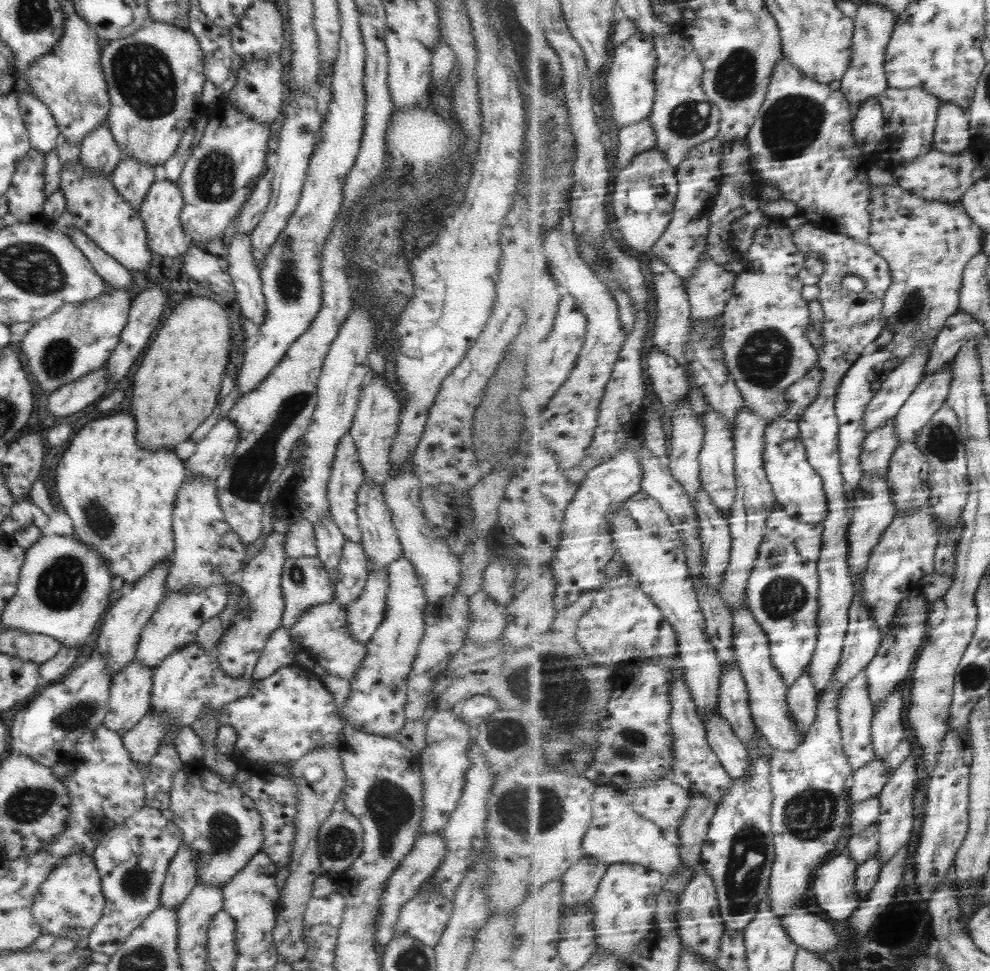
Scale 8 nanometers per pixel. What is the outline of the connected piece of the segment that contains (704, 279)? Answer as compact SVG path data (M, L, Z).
M710 252L704 254L702 266L688 280L688 294L691 294L692 318L698 324L716 324L708 319L722 318L730 298L735 294L738 276L724 270L712 260Z

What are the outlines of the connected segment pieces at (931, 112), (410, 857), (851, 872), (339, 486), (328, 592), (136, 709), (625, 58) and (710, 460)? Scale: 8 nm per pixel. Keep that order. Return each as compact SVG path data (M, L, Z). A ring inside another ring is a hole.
M924 86L916 88L888 88L880 95L880 104L885 112L884 132L886 137L882 141L878 159L879 165L893 172L908 162L914 162L928 152L932 152L936 144L936 126L940 116L942 100L935 94L928 92Z
M442 830L434 833L422 833L420 834L412 850L402 859L402 862L396 867L391 878L388 879L387 888L384 897L382 897L382 915L379 919L379 926L377 927L377 942L379 948L383 949L388 943L392 941L393 934L392 926L397 922L398 912L404 905L404 902L411 900L413 896L417 894L421 885L426 882L430 877L435 874L435 870L440 866L440 862L446 858L446 841L444 841L444 835Z
M842 852L822 866L820 878L816 878L816 896L820 906L834 920L846 921L863 906L863 896L857 890L858 859L849 852Z
M347 433L338 444L335 452L335 458L332 464L331 476L328 481L328 502L330 502L330 512L332 518L338 525L338 529L343 533L346 541L354 542L361 546L361 531L358 526L358 517L356 512L357 494L360 485L364 480L364 470L359 462L359 454L352 438Z
M287 557L284 562L281 589L284 594L284 614L282 615L282 628L290 630L300 620L300 616L318 604L328 604L335 601L335 585L330 579L330 573L324 570L324 563L318 557Z
M132 660L113 676L108 712L102 724L121 737L151 709L153 668Z
M639 30L636 35L615 49L615 56L606 75L607 98L610 100L610 113L618 126L630 126L651 116L655 110L657 97L657 70L659 52L655 37Z
M712 406L706 416L707 422L704 425L707 428L707 436L705 448L700 454L702 483L704 489L712 496L714 504L730 517L739 492L734 432L729 428L727 419L724 419Z

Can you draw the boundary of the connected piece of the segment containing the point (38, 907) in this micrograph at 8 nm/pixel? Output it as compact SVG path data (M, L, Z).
M78 851L60 859L56 867L49 872L48 877L34 894L30 913L33 920L40 926L42 934L53 934L78 942L86 939L100 921L104 906L101 879L94 864L93 855Z

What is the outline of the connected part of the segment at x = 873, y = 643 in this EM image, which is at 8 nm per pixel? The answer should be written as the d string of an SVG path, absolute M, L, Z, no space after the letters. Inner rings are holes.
M866 572L860 573L860 581L855 583L857 595L850 609L850 626L846 639L844 654L837 673L837 682L847 686L866 670L878 655L884 639L884 628L878 626L870 605L864 599L864 578Z

